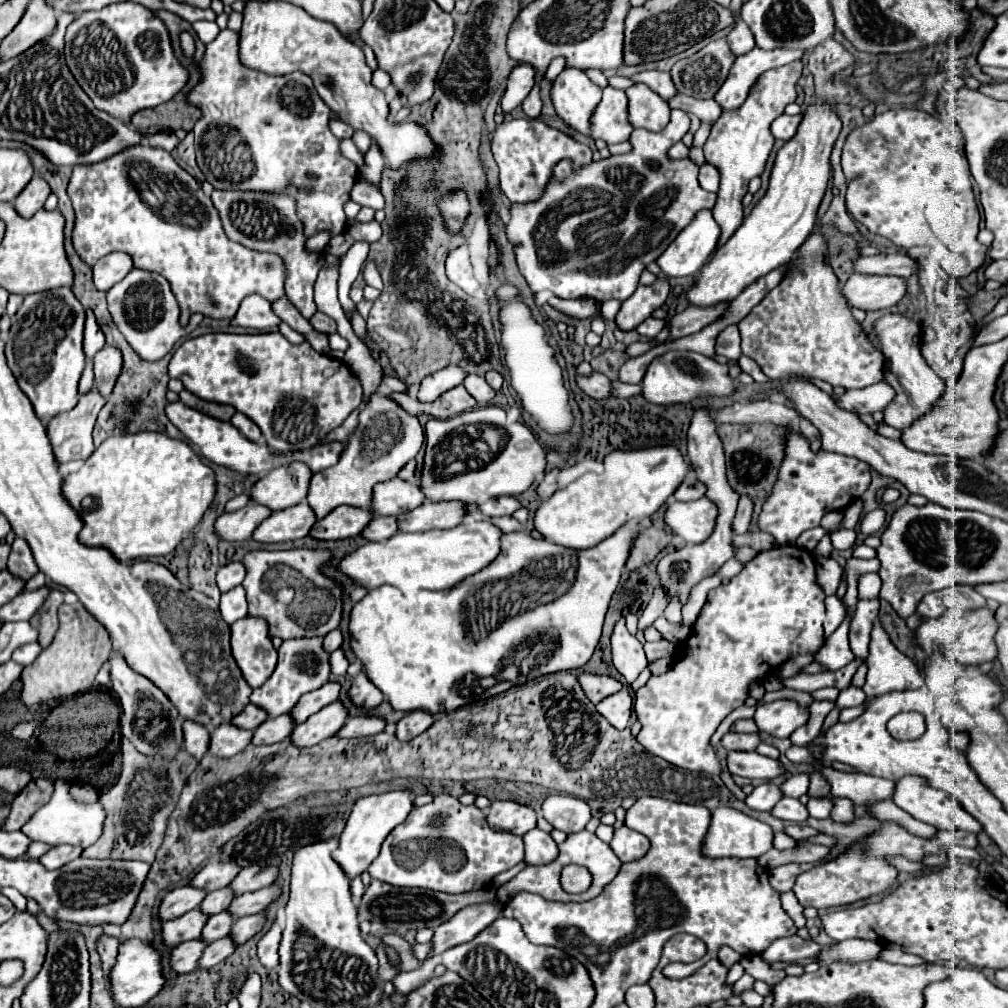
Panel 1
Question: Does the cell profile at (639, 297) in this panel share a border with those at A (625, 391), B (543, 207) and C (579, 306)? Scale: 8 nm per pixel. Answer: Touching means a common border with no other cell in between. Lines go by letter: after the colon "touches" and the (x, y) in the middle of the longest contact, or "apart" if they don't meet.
A: apart
B: touches (631, 294)
C: apart

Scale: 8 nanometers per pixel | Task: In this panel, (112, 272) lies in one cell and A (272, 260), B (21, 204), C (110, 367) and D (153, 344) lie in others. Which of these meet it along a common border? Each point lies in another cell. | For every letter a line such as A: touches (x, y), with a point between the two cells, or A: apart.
A: touches (116, 251)
B: apart
C: apart
D: touches (120, 281)

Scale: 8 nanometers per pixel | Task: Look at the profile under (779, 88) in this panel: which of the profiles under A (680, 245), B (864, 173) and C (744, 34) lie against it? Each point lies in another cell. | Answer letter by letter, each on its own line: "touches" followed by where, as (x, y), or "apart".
A: touches (717, 225)
B: apart
C: apart

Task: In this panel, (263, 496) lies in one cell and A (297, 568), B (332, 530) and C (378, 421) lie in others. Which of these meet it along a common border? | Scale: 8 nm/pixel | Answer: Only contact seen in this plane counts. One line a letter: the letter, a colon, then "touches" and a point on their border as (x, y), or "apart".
A: apart
B: apart
C: touches (308, 486)

